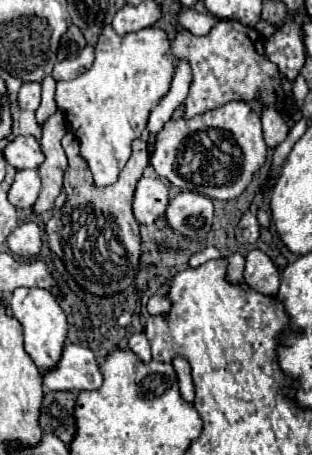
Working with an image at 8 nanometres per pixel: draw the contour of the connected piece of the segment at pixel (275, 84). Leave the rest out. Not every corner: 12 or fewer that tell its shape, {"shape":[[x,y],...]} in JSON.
{"shape":[[221,20],[171,42],[193,70],[185,116],[231,100],[285,106],[255,28]]}

